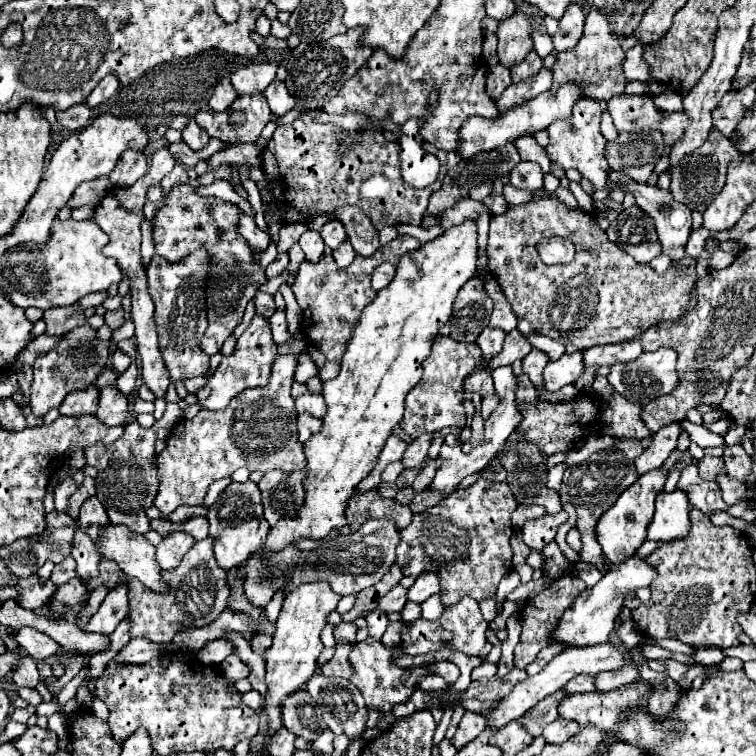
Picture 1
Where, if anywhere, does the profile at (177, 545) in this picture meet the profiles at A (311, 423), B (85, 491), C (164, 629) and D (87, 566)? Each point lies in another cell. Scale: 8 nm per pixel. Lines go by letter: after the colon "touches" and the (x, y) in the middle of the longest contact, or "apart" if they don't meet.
A: apart
B: apart
C: touches (181, 558)
D: apart

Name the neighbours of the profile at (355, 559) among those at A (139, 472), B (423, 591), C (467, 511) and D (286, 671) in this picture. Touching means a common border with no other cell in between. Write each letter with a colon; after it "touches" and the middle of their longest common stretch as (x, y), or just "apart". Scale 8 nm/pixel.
A: apart
B: apart
C: touches (397, 545)
D: touches (315, 581)

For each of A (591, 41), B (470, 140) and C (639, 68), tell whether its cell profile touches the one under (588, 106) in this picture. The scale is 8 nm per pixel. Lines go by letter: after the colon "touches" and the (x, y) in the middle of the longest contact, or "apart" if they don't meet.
A: touches (593, 98)
B: touches (565, 118)
C: apart

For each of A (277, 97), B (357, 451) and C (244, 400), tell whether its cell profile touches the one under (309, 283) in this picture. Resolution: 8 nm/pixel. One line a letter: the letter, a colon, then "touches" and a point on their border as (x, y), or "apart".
A: apart
B: touches (348, 339)
C: apart

